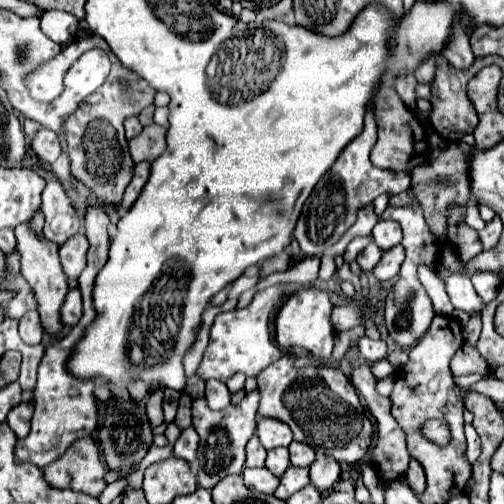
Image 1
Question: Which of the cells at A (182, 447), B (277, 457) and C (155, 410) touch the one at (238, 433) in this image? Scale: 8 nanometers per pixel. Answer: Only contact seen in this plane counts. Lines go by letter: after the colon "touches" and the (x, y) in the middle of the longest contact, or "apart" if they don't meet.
A: touches (198, 444)
B: apart
C: apart

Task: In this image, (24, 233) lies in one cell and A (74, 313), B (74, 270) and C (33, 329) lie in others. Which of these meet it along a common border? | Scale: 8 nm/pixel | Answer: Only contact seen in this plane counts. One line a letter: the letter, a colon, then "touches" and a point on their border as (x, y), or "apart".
A: touches (60, 307)
B: touches (61, 264)
C: touches (41, 322)

